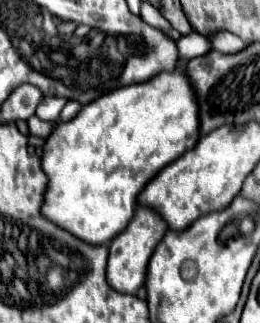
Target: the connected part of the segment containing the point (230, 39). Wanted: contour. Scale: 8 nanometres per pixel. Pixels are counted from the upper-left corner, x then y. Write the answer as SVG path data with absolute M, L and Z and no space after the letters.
M230 32L212 34L212 38L208 42L212 44L214 50L224 52L224 54L234 54L234 52L238 52L238 50L244 48L244 42L240 38L236 38L236 34L230 34Z

